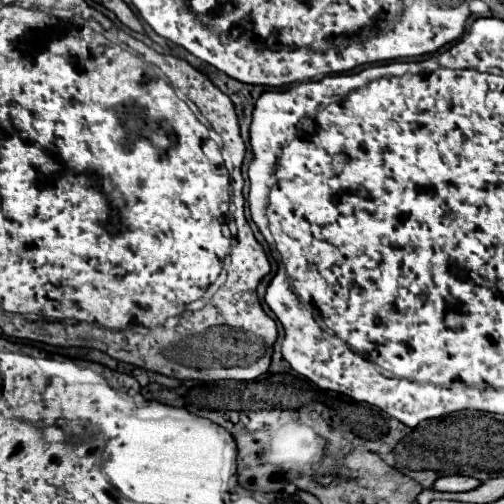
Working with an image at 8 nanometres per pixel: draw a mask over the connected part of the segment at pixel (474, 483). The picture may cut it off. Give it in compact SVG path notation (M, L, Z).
M446 475L434 483L434 489L436 491L470 491L470 489L476 489L478 485L482 485L482 481L478 481L474 477Z

